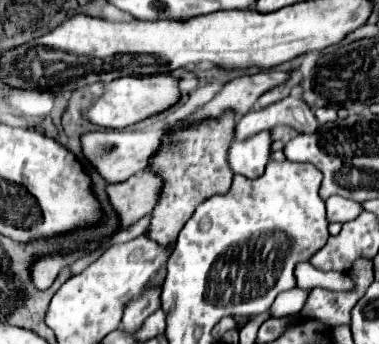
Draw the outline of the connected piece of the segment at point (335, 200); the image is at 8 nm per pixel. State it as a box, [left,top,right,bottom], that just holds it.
[326,196,362,222]

